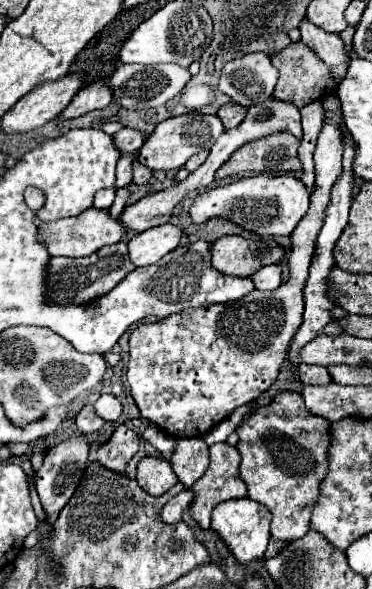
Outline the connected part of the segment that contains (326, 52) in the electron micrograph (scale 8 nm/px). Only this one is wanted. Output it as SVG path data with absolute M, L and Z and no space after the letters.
M302 20L300 32L302 32L302 42L330 68L332 78L336 80L336 92L338 92L338 86L346 78L346 70L350 62L350 54L346 52L342 38L308 24L308 20Z

